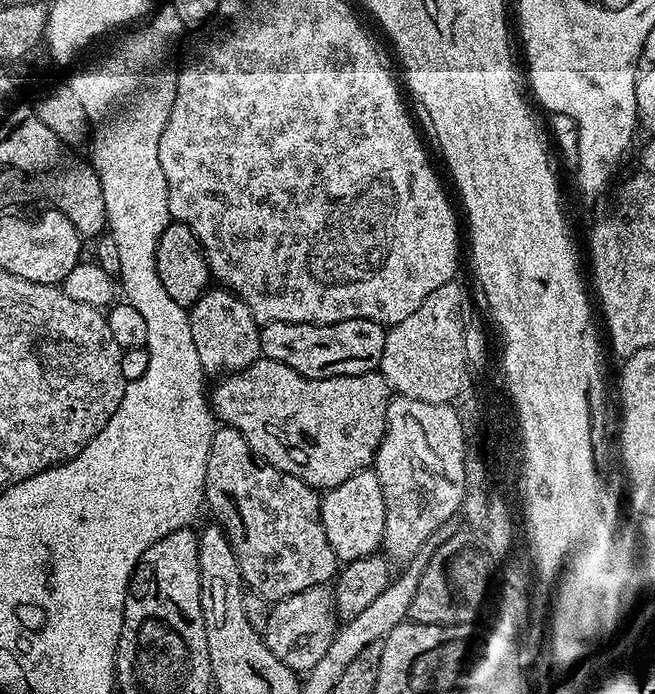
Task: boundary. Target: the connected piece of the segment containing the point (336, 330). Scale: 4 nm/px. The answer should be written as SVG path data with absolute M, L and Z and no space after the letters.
M347 320L333 324L287 324L274 322L260 329L260 354L263 359L282 362L307 380L335 376L357 376L380 367L386 328L373 320Z

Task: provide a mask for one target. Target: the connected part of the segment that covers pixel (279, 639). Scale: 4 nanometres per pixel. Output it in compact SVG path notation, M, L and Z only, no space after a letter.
M331 587L307 588L298 594L290 594L285 600L277 600L271 605L269 622L262 633L264 644L291 672L306 674L318 666L322 654L330 646L338 627L334 615L334 592Z

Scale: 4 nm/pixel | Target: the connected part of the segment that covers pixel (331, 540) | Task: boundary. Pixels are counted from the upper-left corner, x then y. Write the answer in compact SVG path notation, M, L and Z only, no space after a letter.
M375 471L359 472L337 488L327 489L320 501L320 517L328 545L334 550L337 561L360 560L373 555L381 547L384 528L382 486Z

